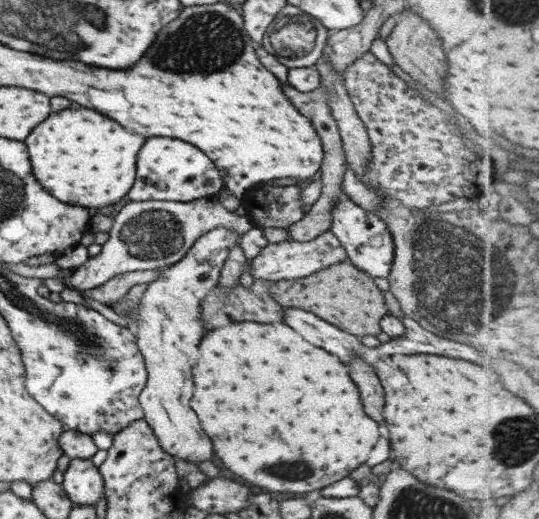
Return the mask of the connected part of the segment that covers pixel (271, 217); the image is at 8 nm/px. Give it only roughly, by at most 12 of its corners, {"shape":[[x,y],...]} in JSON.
{"shape":[[254,184],[240,197],[255,227],[286,228],[305,214],[299,186]]}

